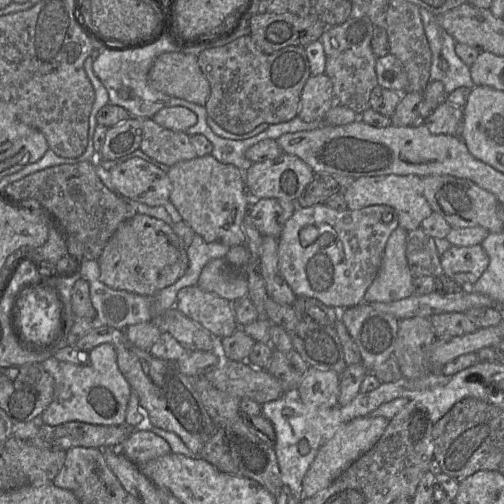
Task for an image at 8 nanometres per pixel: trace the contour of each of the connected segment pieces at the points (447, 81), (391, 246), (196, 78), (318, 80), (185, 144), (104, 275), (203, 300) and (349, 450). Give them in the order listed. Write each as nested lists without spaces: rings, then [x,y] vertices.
[[[419,9],[424,32],[431,50],[432,60],[430,68],[430,81],[441,81],[446,94],[460,87],[474,88],[469,67],[455,53],[456,41],[439,24],[436,16],[426,9]]]
[[[398,226],[389,236],[378,274],[365,292],[365,303],[393,302],[413,294],[413,275],[406,258],[407,233]]]
[[[165,52],[153,62],[148,85],[166,95],[205,106],[210,84],[201,71],[197,56],[183,52]]]
[[[325,73],[311,75],[301,91],[297,117],[305,122],[322,121],[335,104],[331,79]]]
[[[153,119],[141,120],[142,141],[139,149],[169,167],[197,157],[190,137],[181,131],[173,131],[158,125]]]
[[[136,213],[116,229],[97,259],[100,281],[114,290],[152,297],[172,285],[188,268],[186,248],[171,226],[157,218]]]
[[[197,285],[181,288],[176,295],[174,307],[216,340],[230,336],[239,328],[232,303],[203,291]]]
[[[357,417],[343,425],[322,445],[302,481],[302,498],[309,498],[326,489],[355,460],[370,450],[382,436],[388,420],[384,417]]]

